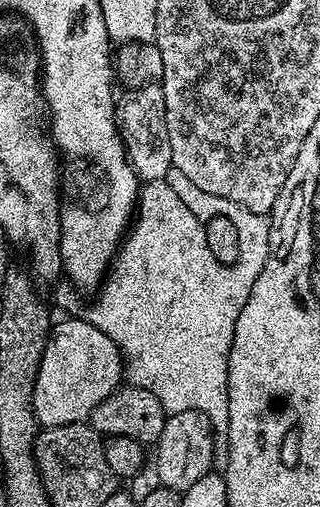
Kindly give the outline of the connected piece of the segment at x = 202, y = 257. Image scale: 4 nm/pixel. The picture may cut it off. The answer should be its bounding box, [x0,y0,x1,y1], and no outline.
[88,180,258,428]

